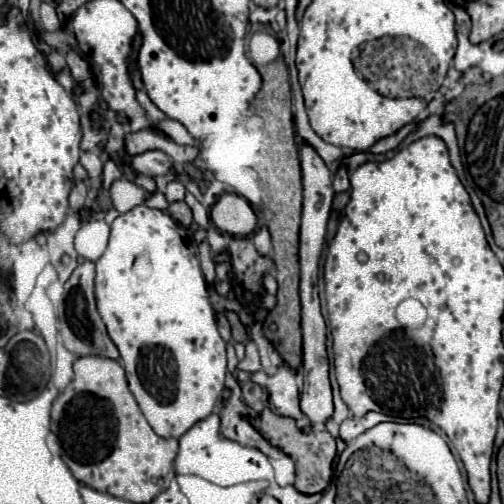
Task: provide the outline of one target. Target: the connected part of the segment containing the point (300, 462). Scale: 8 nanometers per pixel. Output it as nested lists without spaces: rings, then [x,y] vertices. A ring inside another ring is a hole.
[[[270,408],[264,410],[262,416],[258,416],[256,420],[250,420],[256,430],[270,440],[272,446],[280,446],[288,456],[292,456],[294,464],[296,464],[296,484],[294,488],[302,494],[320,494],[326,490],[326,486],[330,484],[332,478],[332,462],[336,456],[336,442],[334,438],[324,430],[324,432],[310,432],[304,434],[300,430],[296,430],[294,420],[292,418],[284,418],[274,414]]]

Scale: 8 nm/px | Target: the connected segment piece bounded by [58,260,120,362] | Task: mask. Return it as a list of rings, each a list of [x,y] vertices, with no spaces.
[[[82,262],[72,272],[68,282],[64,284],[64,300],[58,308],[58,320],[60,320],[60,336],[64,342],[64,348],[68,348],[76,358],[82,356],[102,356],[110,360],[120,360],[116,344],[110,340],[106,326],[98,314],[96,300],[94,300],[94,262]]]

